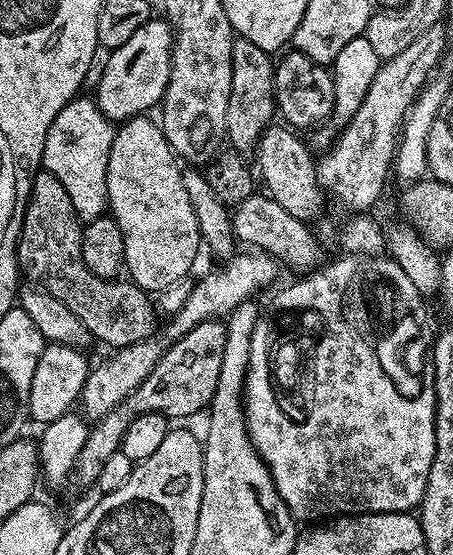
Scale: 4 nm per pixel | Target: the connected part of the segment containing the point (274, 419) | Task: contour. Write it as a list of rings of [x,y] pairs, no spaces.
[[[344,254],[344,255],[341,255],[341,257],[342,257],[342,258],[341,258],[341,260],[336,260],[336,261],[334,261],[334,262],[333,262],[333,264],[329,264],[329,262],[328,262],[328,263],[325,263],[325,264],[324,264],[324,265],[323,265],[323,266],[320,266],[320,267],[318,267],[318,268],[316,268],[316,269],[315,269],[315,270],[312,270],[312,271],[309,271],[309,272],[308,272],[308,273],[307,273],[307,274],[304,274],[304,275],[301,275],[301,276],[300,276],[300,277],[299,277],[299,278],[296,278],[296,279],[298,279],[298,280],[296,280],[296,281],[294,281],[294,282],[293,282],[293,284],[288,284],[288,285],[286,285],[286,286],[285,286],[285,288],[284,288],[284,289],[282,289],[282,290],[281,290],[281,292],[280,292],[280,293],[278,293],[278,294],[277,294],[277,296],[276,296],[276,297],[274,297],[274,298],[273,298],[273,300],[272,300],[272,301],[270,301],[270,302],[269,302],[269,304],[268,304],[268,309],[267,309],[267,308],[266,308],[266,307],[265,307],[265,308],[264,308],[264,309],[263,309],[263,311],[261,311],[261,314],[260,314],[260,321],[258,321],[258,322],[257,322],[257,323],[256,323],[256,326],[255,326],[255,328],[254,328],[254,334],[253,334],[253,335],[252,335],[252,341],[251,341],[251,342],[250,342],[250,362],[249,362],[249,363],[248,363],[248,373],[247,373],[247,374],[246,374],[246,378],[245,378],[245,379],[244,379],[244,417],[246,417],[246,418],[247,418],[247,420],[248,420],[248,433],[249,433],[249,434],[250,434],[250,438],[251,438],[251,439],[252,439],[252,445],[253,445],[253,446],[254,446],[254,447],[255,447],[255,448],[256,448],[256,452],[257,452],[257,454],[258,454],[258,455],[259,455],[259,456],[260,456],[260,457],[262,457],[262,459],[264,459],[264,465],[265,465],[265,466],[266,466],[266,467],[267,467],[267,468],[268,468],[268,469],[269,469],[269,470],[270,470],[270,474],[271,474],[271,475],[272,475],[272,481],[273,481],[273,482],[274,482],[274,486],[275,486],[275,487],[276,487],[276,489],[277,489],[277,490],[278,490],[278,494],[279,494],[279,495],[280,495],[280,497],[281,497],[281,498],[283,498],[283,500],[284,500],[284,504],[285,504],[285,506],[287,506],[287,508],[288,508],[288,510],[289,510],[289,512],[291,512],[291,513],[292,513],[292,515],[293,515],[293,517],[295,517],[295,519],[296,519],[296,520],[297,520],[297,521],[300,521],[300,522],[303,522],[303,520],[312,520],[312,521],[308,521],[308,522],[316,522],[316,521],[319,521],[319,520],[320,520],[320,519],[321,519],[321,518],[335,518],[335,517],[337,517],[337,516],[339,516],[339,515],[341,515],[341,514],[359,514],[359,513],[362,513],[362,512],[412,512],[412,511],[413,511],[413,510],[416,510],[416,509],[419,509],[419,507],[420,507],[420,504],[421,504],[421,503],[422,503],[422,502],[423,502],[423,500],[424,500],[424,495],[425,495],[425,494],[426,494],[426,486],[427,486],[427,485],[428,485],[428,479],[429,479],[429,478],[430,478],[430,466],[431,466],[431,465],[432,465],[432,463],[433,463],[433,462],[434,462],[434,450],[435,450],[435,449],[436,449],[436,375],[435,375],[435,374],[434,374],[434,362],[433,362],[433,361],[432,361],[432,346],[433,346],[433,343],[434,343],[434,328],[433,328],[433,332],[432,332],[432,324],[431,324],[431,322],[430,322],[430,321],[428,321],[428,308],[427,308],[427,306],[426,306],[426,305],[424,305],[424,300],[425,300],[425,297],[424,297],[424,296],[423,296],[423,295],[422,295],[422,293],[420,293],[420,291],[419,291],[419,290],[418,290],[418,286],[414,286],[414,282],[410,282],[410,278],[406,278],[406,270],[402,270],[402,266],[398,266],[398,262],[397,262],[397,261],[396,261],[396,260],[394,260],[394,259],[391,259],[391,258],[389,258],[389,257],[388,257],[388,256],[387,256],[387,255],[384,255],[384,254],[381,254],[381,255],[379,255],[379,256],[353,256],[353,255],[351,255],[351,254]]]

